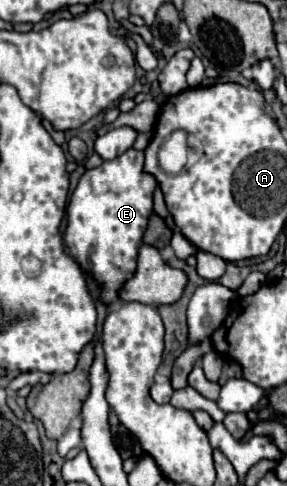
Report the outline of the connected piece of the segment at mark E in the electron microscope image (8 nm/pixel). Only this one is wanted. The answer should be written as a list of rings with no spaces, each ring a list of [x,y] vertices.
[[[126,150],[122,156],[104,162],[94,170],[86,170],[80,178],[72,198],[68,202],[68,226],[64,232],[64,244],[68,254],[82,266],[84,272],[92,274],[98,282],[102,282],[102,302],[110,302],[118,298],[118,288],[134,274],[136,270],[136,250],[140,246],[142,234],[148,226],[148,216],[152,216],[152,194],[156,190],[156,180],[144,172],[144,152]]]

